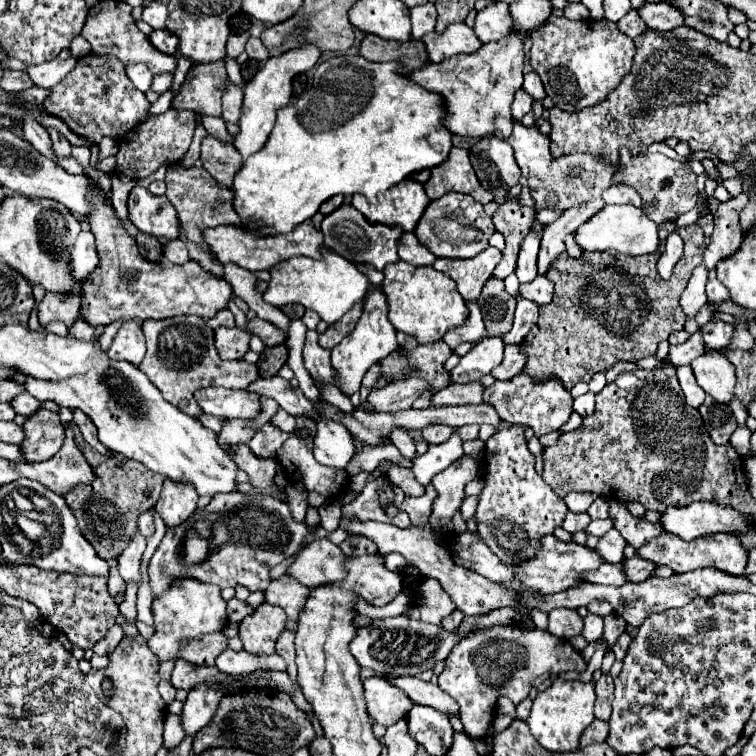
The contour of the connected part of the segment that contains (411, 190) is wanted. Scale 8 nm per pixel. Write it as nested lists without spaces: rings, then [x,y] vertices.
[[[408,178],[400,182],[400,196],[392,200],[392,188],[382,192],[378,204],[368,204],[364,198],[352,198],[352,206],[362,212],[370,222],[380,222],[388,226],[402,226],[406,232],[412,232],[424,214],[430,198],[426,196],[420,182]]]

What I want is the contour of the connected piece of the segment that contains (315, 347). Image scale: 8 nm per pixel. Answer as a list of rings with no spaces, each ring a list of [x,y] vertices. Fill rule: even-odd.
[[[314,330],[306,332],[306,342],[304,342],[304,366],[312,374],[316,382],[324,384],[334,384],[336,372],[332,372],[330,364],[330,350],[320,348],[318,344],[318,334]]]

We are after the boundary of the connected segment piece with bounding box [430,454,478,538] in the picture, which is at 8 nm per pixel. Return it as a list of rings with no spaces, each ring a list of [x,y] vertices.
[[[464,454],[460,460],[452,462],[444,472],[432,478],[432,484],[438,490],[438,498],[432,506],[430,524],[440,538],[452,532],[452,516],[460,510],[460,504],[464,502],[464,486],[476,478],[476,472],[476,460]]]

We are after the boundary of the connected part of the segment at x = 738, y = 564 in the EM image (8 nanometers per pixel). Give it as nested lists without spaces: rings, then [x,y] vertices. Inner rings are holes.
[[[664,534],[664,536],[658,536],[656,540],[650,540],[648,544],[644,544],[644,548],[636,548],[636,556],[650,560],[654,564],[668,566],[678,574],[710,566],[710,568],[722,570],[722,572],[732,574],[732,576],[742,576],[746,562],[748,562],[748,552],[744,552],[744,546],[740,544],[740,540],[734,534],[700,536],[696,540],[690,540],[690,542],[680,540],[678,536],[672,536],[672,534]]]

